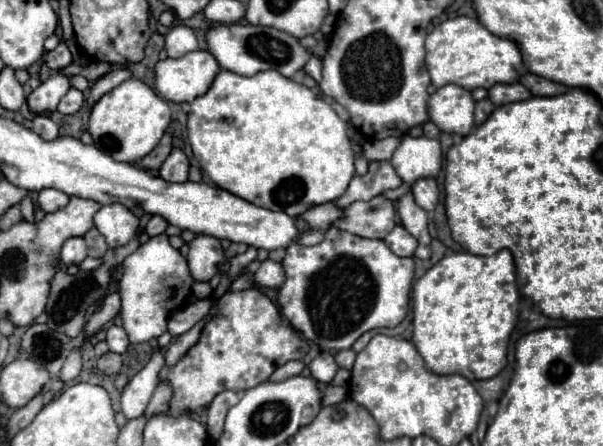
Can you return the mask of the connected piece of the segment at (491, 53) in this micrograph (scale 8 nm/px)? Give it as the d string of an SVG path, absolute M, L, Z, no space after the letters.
M457 16L437 24L425 40L425 70L431 76L431 82L441 88L445 84L457 84L465 90L491 88L495 84L517 82L523 74L523 58L519 48L505 38L493 36L477 18Z

